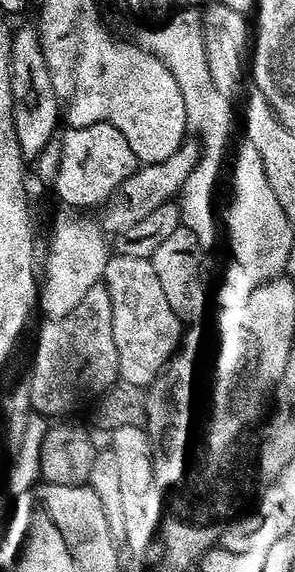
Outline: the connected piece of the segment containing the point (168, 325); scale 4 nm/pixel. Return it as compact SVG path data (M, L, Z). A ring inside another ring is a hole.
M113 253L101 279L110 298L117 375L123 382L146 388L176 350L182 329L180 316L167 303L149 258Z

